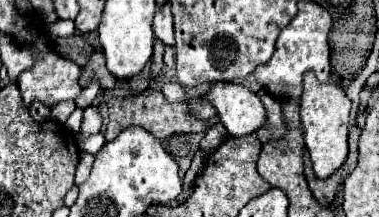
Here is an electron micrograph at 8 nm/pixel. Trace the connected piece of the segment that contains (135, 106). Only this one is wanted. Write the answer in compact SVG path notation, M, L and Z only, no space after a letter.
M150 88L142 94L136 94L136 96L112 98L110 104L108 104L110 122L106 126L104 136L110 142L120 134L122 128L128 128L128 126L142 126L156 138L168 138L168 136L180 134L180 132L204 132L206 122L196 120L192 114L188 114L186 108L188 108L186 102L168 102L160 90L150 90Z

